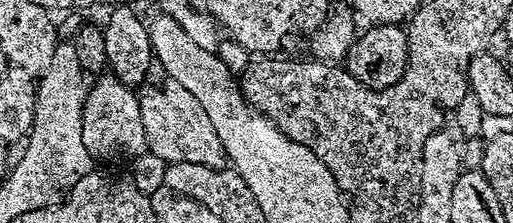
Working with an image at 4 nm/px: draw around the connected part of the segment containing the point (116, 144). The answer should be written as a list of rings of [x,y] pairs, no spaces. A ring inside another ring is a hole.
[[[113,74],[99,76],[89,88],[82,111],[82,136],[91,154],[100,159],[133,159],[148,148],[144,131],[141,100],[137,92]]]

